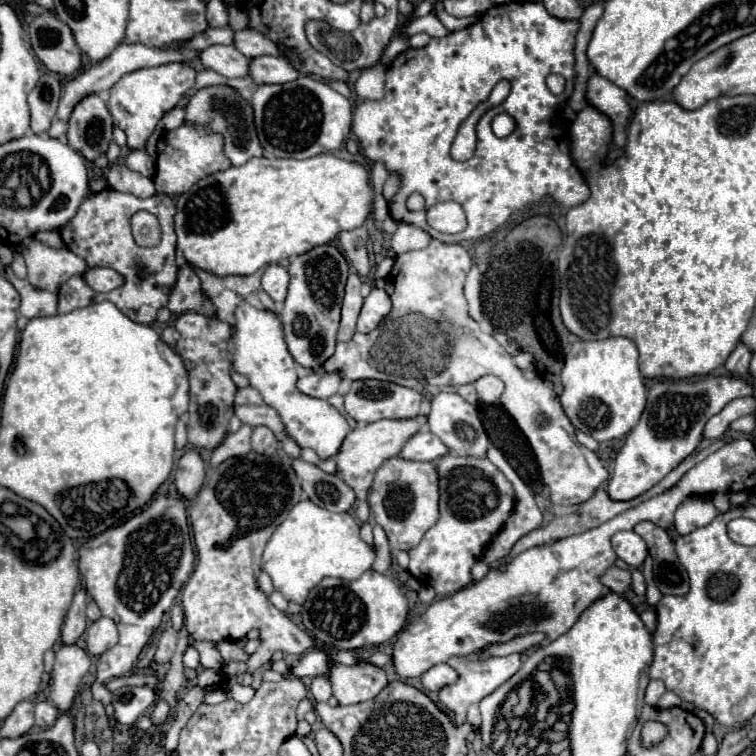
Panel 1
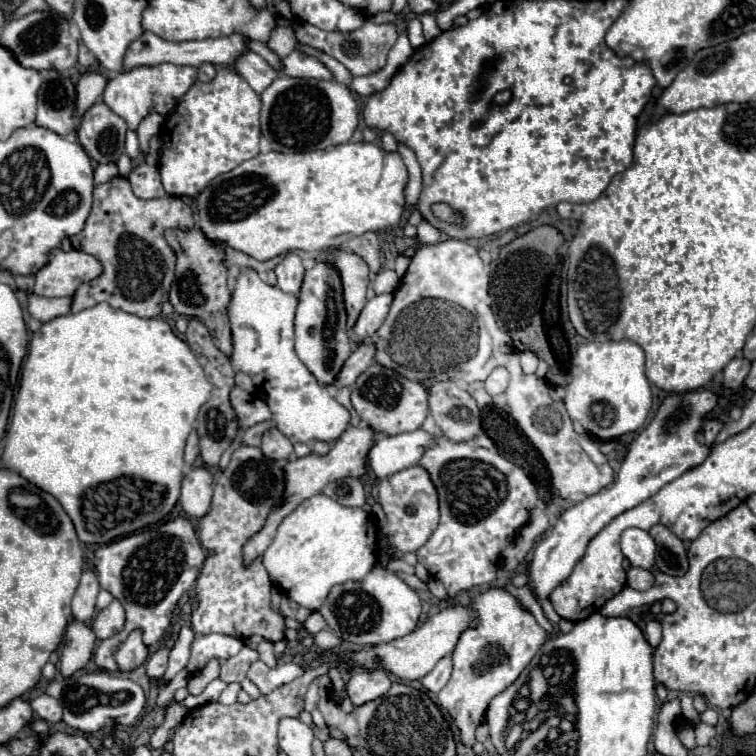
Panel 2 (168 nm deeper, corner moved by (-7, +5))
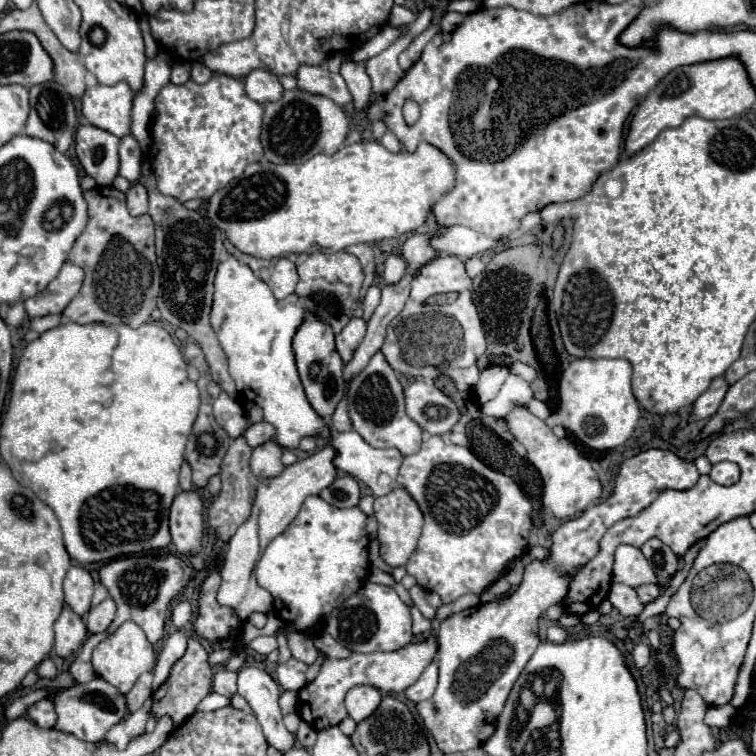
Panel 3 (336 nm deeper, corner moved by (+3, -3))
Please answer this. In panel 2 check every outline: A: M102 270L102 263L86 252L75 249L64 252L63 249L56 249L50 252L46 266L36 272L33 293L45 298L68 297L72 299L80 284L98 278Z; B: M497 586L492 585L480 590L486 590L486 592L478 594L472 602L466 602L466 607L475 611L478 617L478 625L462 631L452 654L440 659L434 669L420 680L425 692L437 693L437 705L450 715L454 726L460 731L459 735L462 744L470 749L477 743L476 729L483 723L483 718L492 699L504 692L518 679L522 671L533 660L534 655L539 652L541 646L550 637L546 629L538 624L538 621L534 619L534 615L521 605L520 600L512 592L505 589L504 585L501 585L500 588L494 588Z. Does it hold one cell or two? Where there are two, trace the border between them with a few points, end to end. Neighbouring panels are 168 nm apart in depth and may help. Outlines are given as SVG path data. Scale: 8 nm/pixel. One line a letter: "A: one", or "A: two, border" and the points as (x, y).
A: one
B: two, border (451, 655), (452, 668), (450, 676), (437, 693)

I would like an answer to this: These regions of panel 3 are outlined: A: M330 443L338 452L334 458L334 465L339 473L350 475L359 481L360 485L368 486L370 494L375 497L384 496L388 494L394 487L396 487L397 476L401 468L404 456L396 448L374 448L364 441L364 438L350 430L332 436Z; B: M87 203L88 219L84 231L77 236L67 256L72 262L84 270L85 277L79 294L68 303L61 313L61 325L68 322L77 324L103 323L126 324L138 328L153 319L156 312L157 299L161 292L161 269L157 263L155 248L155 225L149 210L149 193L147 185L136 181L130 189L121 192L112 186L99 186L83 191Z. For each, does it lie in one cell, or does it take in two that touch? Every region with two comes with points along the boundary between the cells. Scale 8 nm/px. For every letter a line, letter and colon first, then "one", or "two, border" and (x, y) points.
A: one
B: two, border (125, 192), (126, 207), (132, 215), (147, 213)

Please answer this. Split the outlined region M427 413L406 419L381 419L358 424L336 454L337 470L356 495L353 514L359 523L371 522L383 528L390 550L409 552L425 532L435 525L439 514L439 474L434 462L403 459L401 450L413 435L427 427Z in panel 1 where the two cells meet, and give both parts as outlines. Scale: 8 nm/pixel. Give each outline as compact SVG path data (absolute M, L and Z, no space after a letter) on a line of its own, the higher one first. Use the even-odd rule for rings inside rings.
M427 413L406 418L406 419L381 419L374 423L358 424L353 428L347 437L344 438L343 445L339 453L336 454L337 470L343 481L353 489L356 495L355 509L353 514L359 523L371 522L370 508L368 505L368 493L374 475L386 459L400 456L401 450L413 435L423 431L427 427Z
M400 456L386 459L379 466L368 493L371 519L383 528L392 552L409 552L420 543L425 532L440 517L439 500L439 474L436 464L407 460Z

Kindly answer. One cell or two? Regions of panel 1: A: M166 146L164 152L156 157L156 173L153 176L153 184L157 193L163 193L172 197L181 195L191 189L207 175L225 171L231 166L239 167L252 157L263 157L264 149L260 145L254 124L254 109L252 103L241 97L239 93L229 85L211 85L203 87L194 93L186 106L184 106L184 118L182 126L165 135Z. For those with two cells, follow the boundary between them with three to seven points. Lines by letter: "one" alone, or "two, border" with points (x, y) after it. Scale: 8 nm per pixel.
A: two, border (182, 126), (205, 127), (217, 133), (222, 139), (224, 156), (231, 165)

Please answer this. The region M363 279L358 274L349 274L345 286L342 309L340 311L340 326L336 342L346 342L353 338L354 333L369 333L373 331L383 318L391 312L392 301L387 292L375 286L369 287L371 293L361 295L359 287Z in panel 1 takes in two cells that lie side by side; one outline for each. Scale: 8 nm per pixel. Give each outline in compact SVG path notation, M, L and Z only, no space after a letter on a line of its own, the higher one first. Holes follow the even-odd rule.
M354 272L349 274L340 311L340 326L336 342L349 341L356 333L357 320L365 298L364 293L362 295L359 293L361 282L364 285L363 279L358 274Z
M375 286L369 287L371 293L366 293L364 303L357 320L356 332L369 333L373 331L383 318L391 312L392 301L387 292L383 289L378 289Z

